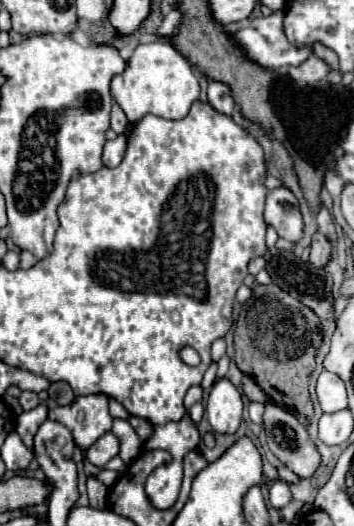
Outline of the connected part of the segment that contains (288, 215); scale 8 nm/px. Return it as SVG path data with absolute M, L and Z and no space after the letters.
M287 188L267 192L265 224L273 226L277 234L289 242L297 242L303 234L303 220L297 198Z

